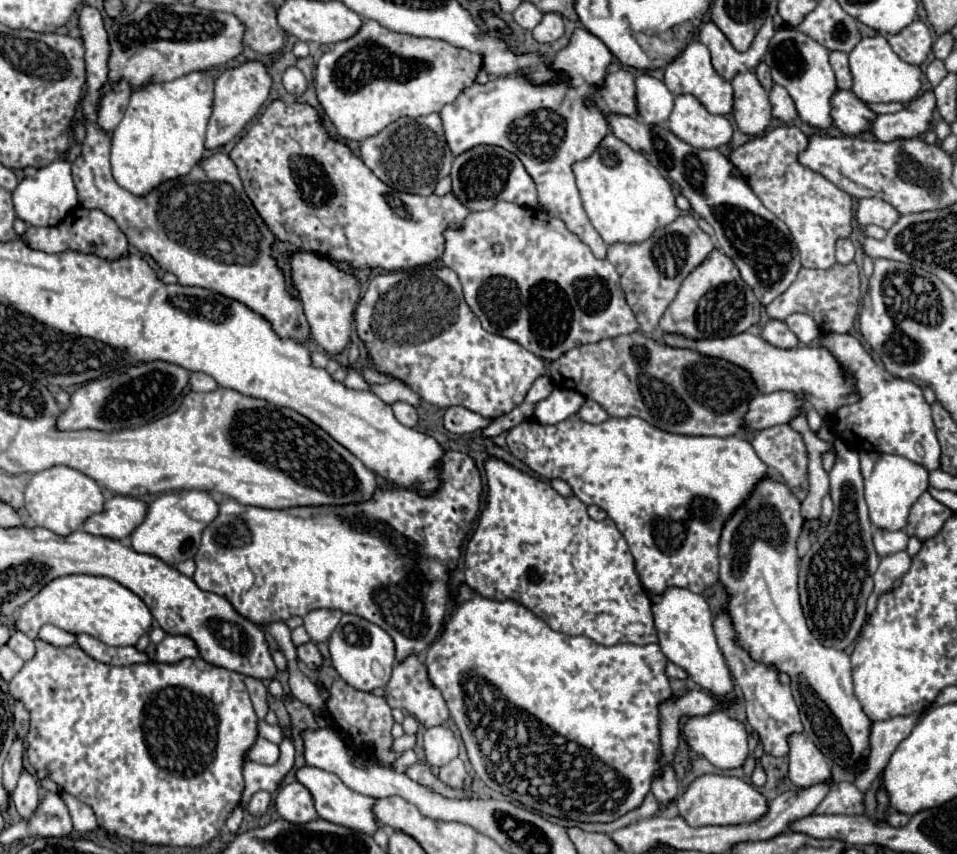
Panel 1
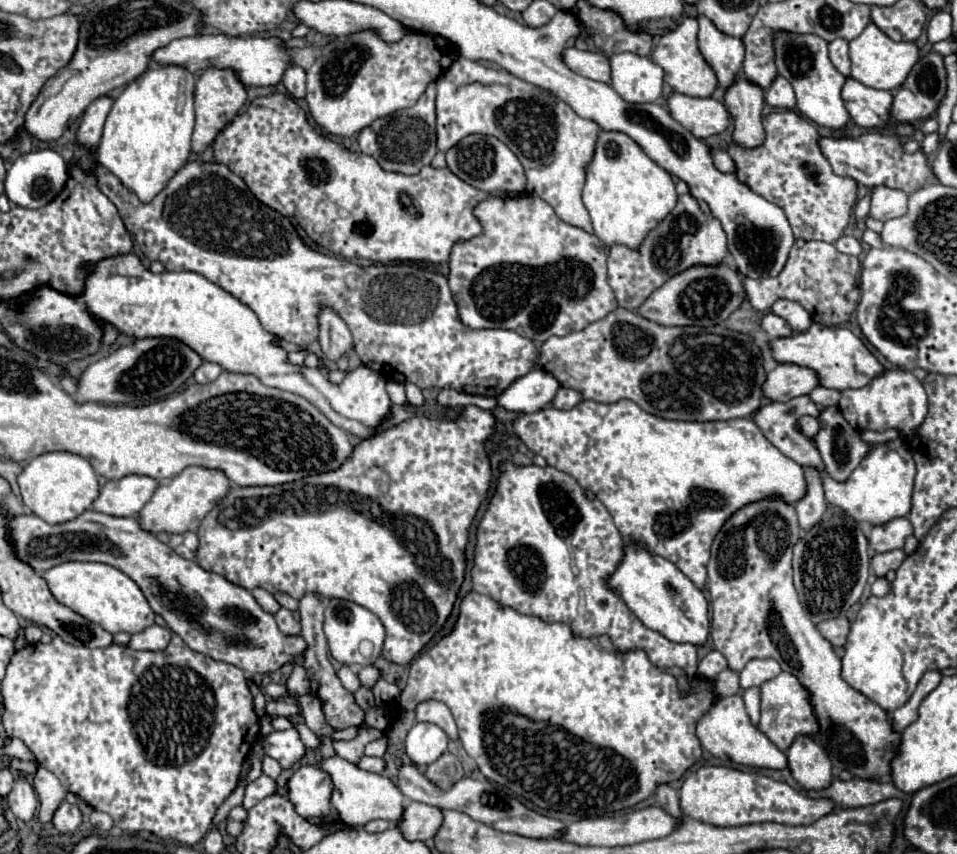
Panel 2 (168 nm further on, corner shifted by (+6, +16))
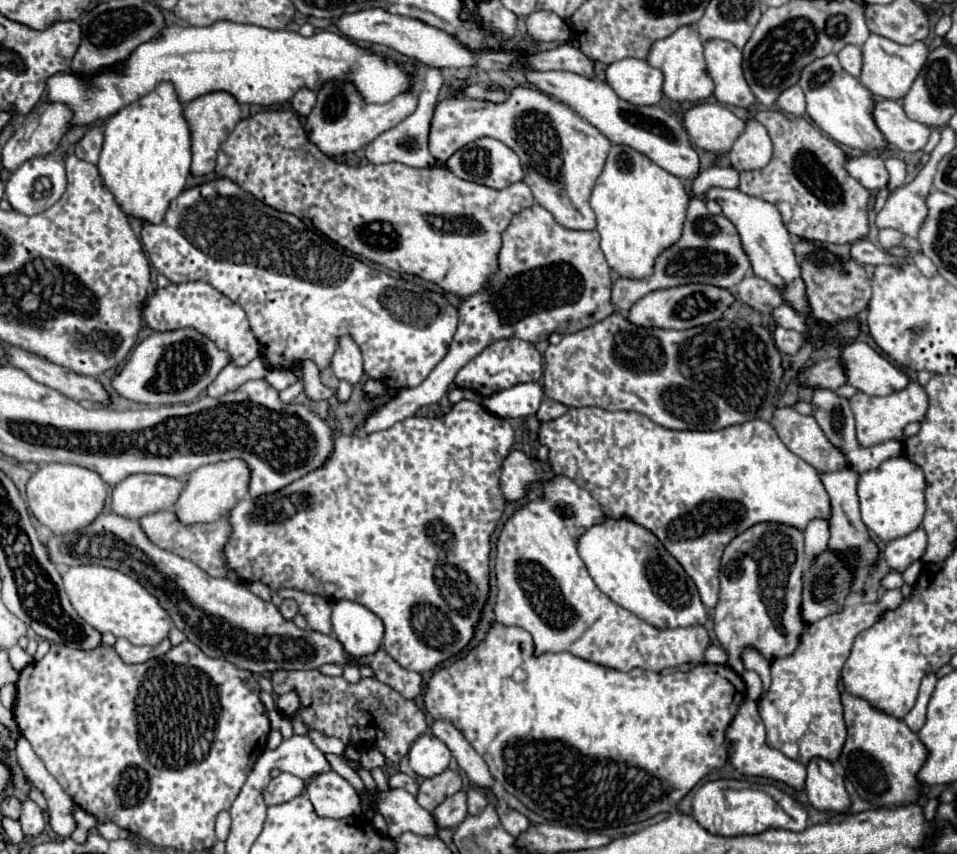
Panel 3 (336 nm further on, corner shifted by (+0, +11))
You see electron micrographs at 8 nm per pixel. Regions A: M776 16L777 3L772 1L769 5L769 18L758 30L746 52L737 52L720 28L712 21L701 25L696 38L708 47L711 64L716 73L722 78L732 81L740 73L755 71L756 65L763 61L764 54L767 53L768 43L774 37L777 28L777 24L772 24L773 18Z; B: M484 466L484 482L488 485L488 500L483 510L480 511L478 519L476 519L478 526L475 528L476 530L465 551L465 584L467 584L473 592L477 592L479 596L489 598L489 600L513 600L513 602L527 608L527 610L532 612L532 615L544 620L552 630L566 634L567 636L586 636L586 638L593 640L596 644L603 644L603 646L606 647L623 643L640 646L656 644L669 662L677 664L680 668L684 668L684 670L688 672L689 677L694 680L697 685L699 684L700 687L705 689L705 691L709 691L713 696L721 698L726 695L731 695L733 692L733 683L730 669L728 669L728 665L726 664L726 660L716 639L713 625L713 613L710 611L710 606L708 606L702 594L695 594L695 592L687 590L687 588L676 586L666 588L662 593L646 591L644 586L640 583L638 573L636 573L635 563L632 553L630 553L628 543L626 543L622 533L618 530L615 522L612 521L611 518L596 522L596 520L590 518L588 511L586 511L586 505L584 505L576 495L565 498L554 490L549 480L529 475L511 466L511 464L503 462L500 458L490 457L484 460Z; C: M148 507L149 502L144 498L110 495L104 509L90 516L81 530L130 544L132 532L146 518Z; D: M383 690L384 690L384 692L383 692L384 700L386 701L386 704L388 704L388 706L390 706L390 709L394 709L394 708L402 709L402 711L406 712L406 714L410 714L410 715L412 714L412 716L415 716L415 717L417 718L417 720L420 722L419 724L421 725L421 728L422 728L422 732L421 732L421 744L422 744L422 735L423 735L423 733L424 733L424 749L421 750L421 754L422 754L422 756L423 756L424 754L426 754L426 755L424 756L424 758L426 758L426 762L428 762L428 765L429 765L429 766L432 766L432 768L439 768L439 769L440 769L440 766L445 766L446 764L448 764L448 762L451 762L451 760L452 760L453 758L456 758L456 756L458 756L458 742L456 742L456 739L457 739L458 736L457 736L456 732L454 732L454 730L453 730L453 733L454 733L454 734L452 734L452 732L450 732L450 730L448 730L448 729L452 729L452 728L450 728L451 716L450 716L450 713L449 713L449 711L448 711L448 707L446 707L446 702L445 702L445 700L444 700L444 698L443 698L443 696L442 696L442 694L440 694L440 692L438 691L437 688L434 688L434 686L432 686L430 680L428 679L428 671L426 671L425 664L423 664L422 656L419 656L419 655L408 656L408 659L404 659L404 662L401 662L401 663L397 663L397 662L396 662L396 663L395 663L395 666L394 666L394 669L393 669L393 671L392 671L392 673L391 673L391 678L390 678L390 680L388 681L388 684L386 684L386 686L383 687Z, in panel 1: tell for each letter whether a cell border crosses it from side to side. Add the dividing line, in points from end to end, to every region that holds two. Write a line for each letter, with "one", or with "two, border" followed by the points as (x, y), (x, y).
A: one
B: two, border (647, 591), (653, 627), (657, 636), (656, 643)
C: one
D: two, border (449, 726), (442, 724), (422, 730)

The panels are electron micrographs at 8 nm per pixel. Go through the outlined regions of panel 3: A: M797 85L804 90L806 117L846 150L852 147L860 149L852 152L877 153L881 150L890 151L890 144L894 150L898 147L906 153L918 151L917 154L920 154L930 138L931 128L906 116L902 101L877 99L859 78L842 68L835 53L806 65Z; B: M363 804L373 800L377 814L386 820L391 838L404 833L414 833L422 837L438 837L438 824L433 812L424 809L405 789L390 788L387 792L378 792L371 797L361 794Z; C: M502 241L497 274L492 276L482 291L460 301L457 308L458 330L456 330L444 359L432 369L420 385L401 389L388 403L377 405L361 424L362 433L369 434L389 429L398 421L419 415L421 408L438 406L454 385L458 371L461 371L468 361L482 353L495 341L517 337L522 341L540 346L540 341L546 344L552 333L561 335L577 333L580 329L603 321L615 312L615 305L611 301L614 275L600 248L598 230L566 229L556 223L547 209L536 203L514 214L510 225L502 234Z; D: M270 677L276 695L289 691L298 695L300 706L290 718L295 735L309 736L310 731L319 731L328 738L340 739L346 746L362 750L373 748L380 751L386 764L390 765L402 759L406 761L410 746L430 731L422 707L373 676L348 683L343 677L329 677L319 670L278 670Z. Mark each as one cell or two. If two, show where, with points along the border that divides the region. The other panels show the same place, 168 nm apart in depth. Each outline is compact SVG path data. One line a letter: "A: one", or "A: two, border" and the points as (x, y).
A: two, border (878, 99), (873, 106), (873, 118), (877, 128), (889, 143)
B: one
C: one
D: one

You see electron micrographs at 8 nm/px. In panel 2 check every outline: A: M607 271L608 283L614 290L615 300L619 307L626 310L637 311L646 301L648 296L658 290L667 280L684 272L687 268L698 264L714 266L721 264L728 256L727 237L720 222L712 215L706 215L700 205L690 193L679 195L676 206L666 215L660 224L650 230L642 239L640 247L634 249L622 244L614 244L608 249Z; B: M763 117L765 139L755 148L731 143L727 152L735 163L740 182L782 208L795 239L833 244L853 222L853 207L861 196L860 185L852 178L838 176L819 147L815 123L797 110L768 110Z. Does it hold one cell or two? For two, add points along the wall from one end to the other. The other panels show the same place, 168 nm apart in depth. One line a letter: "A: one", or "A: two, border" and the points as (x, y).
A: one
B: one

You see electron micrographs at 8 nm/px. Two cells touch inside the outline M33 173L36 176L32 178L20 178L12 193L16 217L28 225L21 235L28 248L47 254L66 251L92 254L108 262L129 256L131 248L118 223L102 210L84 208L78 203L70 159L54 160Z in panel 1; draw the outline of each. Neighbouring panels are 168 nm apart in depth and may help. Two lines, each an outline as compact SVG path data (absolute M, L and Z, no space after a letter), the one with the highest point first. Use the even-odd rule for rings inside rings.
M54 160L47 166L34 170L36 176L20 178L17 188L12 193L16 217L26 225L47 227L56 226L64 220L68 212L78 205L78 195L71 174L71 160Z
M78 203L72 211L68 212L64 220L56 226L37 227L30 226L21 235L21 240L31 250L46 252L47 254L59 254L59 252L80 252L92 254L112 262L118 258L129 256L131 248L126 235L120 230L118 223L102 210L84 208Z

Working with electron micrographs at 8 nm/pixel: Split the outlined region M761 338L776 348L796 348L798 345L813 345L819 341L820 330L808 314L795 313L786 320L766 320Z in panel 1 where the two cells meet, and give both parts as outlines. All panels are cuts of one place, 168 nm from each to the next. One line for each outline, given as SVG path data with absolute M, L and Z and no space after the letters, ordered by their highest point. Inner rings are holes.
M790 314L783 322L785 322L786 326L790 328L790 331L798 337L801 345L816 344L819 341L819 336L822 334L817 328L814 319L808 316L808 314Z
M769 319L766 320L766 326L764 330L760 331L761 338L766 340L768 344L776 346L776 348L796 348L801 343L798 340L798 337L790 331L790 328L786 326L786 323L781 320Z

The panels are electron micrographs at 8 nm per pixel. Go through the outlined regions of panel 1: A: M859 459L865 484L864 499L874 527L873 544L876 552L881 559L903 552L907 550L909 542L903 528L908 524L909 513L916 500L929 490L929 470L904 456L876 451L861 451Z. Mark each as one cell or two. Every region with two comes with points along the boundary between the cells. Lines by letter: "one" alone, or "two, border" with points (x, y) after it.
A: two, border (874, 528), (891, 531), (902, 530)

